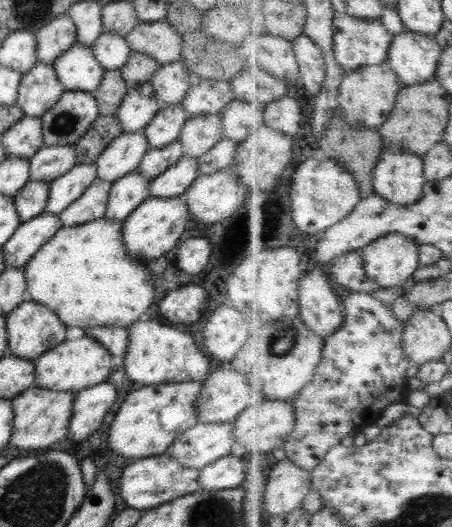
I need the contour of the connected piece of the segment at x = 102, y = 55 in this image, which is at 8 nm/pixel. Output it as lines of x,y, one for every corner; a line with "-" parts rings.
103,31
89,46
95,59
104,70
119,70
130,52
124,36

